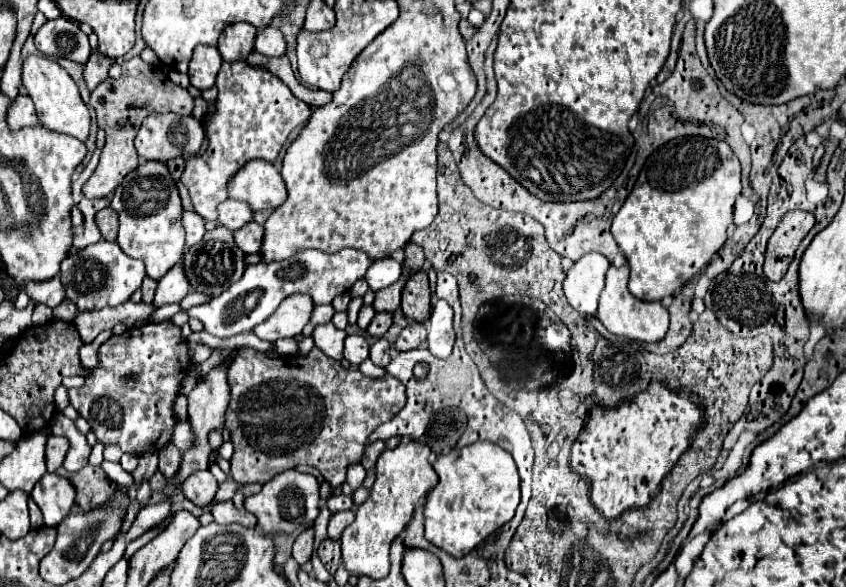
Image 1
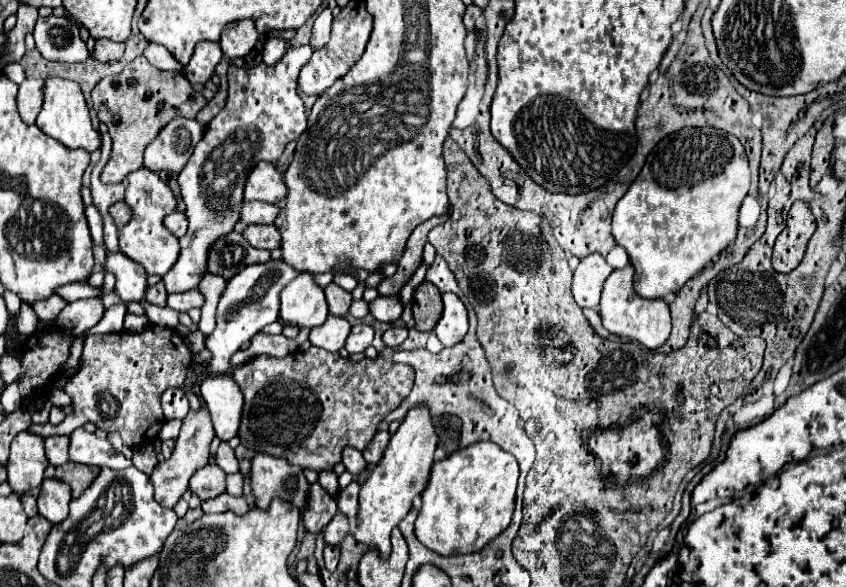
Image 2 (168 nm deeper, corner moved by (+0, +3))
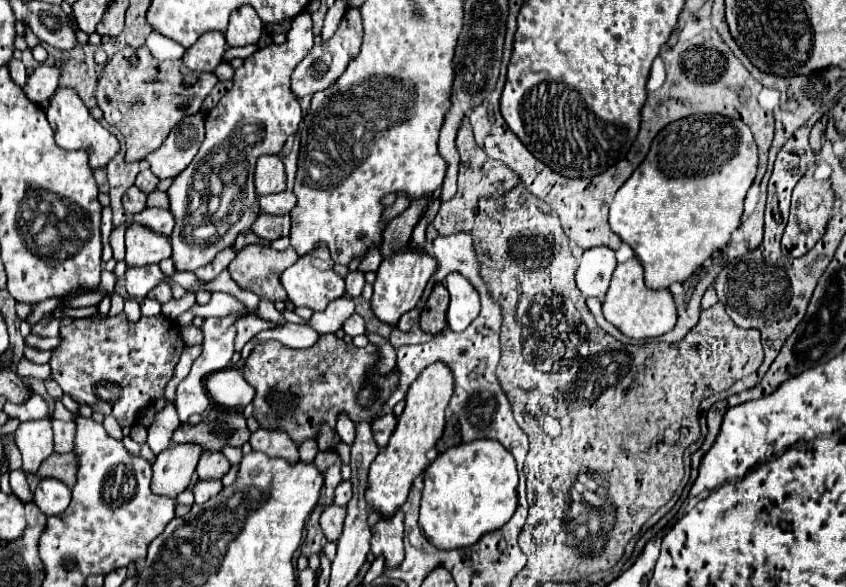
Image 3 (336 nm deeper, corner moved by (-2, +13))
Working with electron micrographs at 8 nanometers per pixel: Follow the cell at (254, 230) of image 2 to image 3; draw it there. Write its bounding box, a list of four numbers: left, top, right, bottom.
[252,214,290,242]

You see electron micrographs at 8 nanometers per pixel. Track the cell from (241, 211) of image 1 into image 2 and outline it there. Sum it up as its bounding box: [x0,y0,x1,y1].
[240,202,280,224]

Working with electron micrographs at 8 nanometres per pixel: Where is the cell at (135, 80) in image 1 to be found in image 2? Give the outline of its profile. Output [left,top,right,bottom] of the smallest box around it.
[92,56,206,184]

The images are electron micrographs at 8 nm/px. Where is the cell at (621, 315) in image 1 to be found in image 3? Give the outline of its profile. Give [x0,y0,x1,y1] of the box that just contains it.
[602,258,676,340]

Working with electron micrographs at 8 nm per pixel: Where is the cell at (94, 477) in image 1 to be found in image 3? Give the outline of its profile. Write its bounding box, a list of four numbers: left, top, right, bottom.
[36,454,76,486]

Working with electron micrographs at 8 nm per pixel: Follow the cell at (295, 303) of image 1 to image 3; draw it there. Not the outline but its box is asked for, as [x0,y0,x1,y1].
[280,244,344,312]

